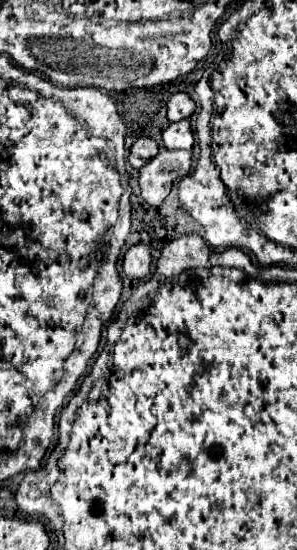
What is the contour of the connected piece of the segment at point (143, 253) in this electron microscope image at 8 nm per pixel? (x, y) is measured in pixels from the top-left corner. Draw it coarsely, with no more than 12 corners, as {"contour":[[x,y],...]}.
{"contour":[[131,246],[123,258],[129,278],[147,278],[151,248]]}

